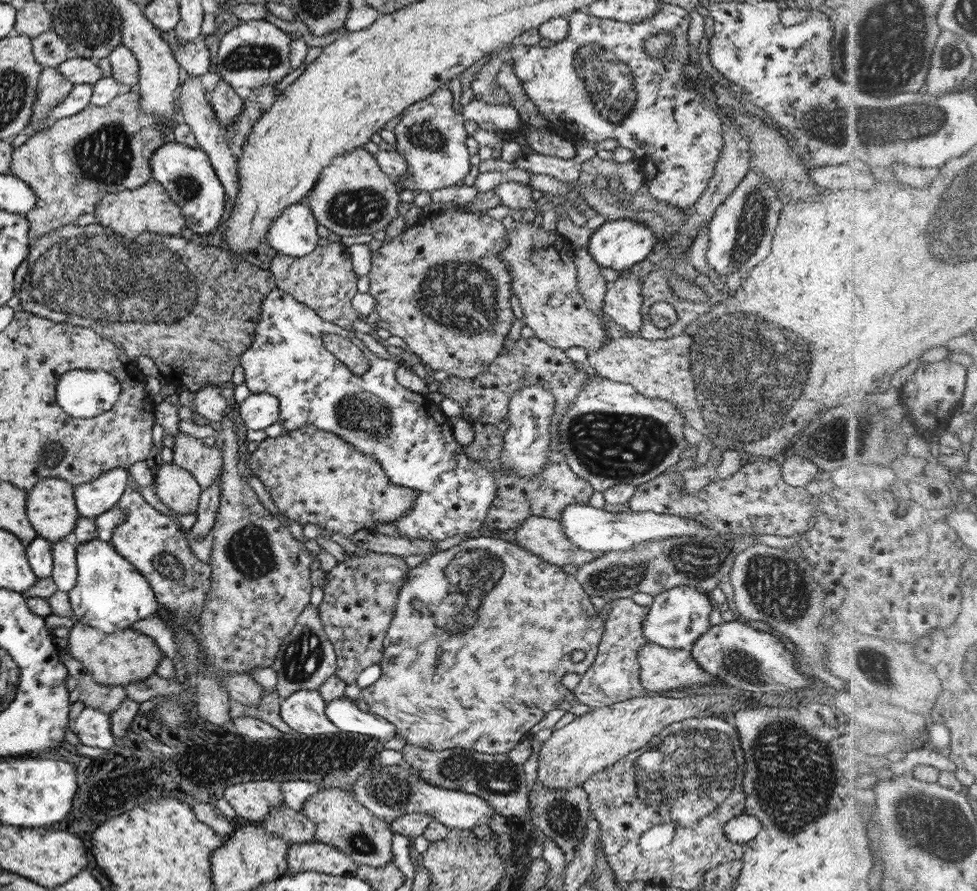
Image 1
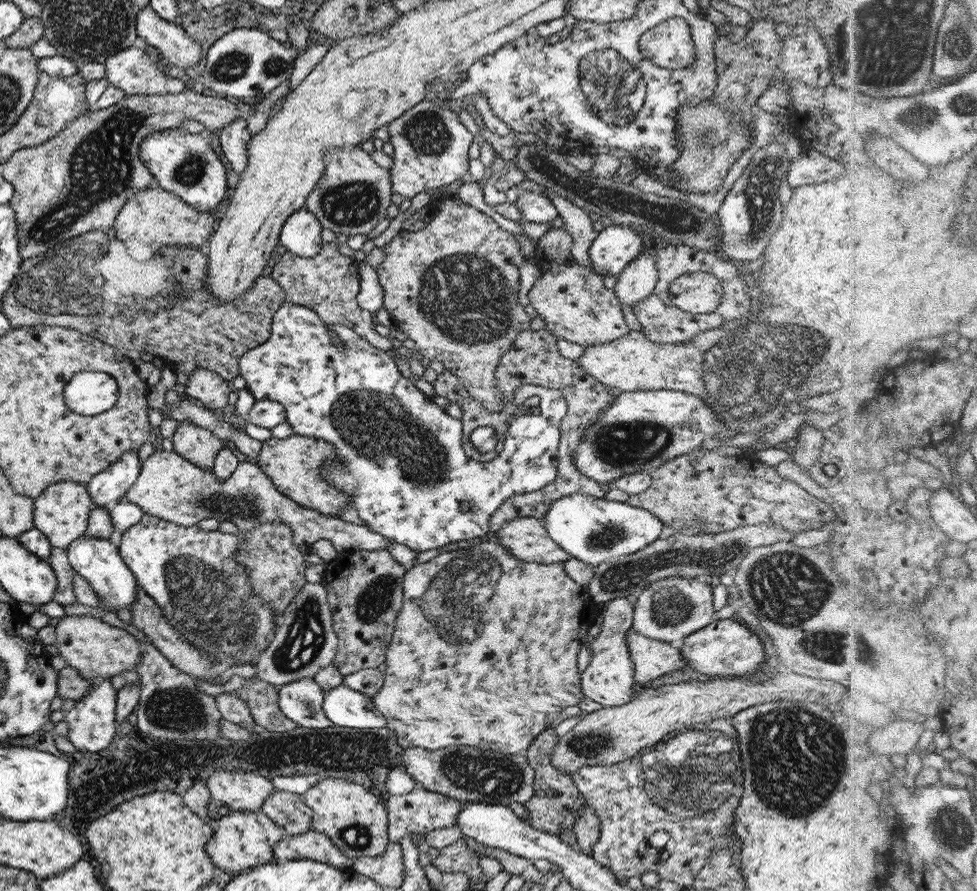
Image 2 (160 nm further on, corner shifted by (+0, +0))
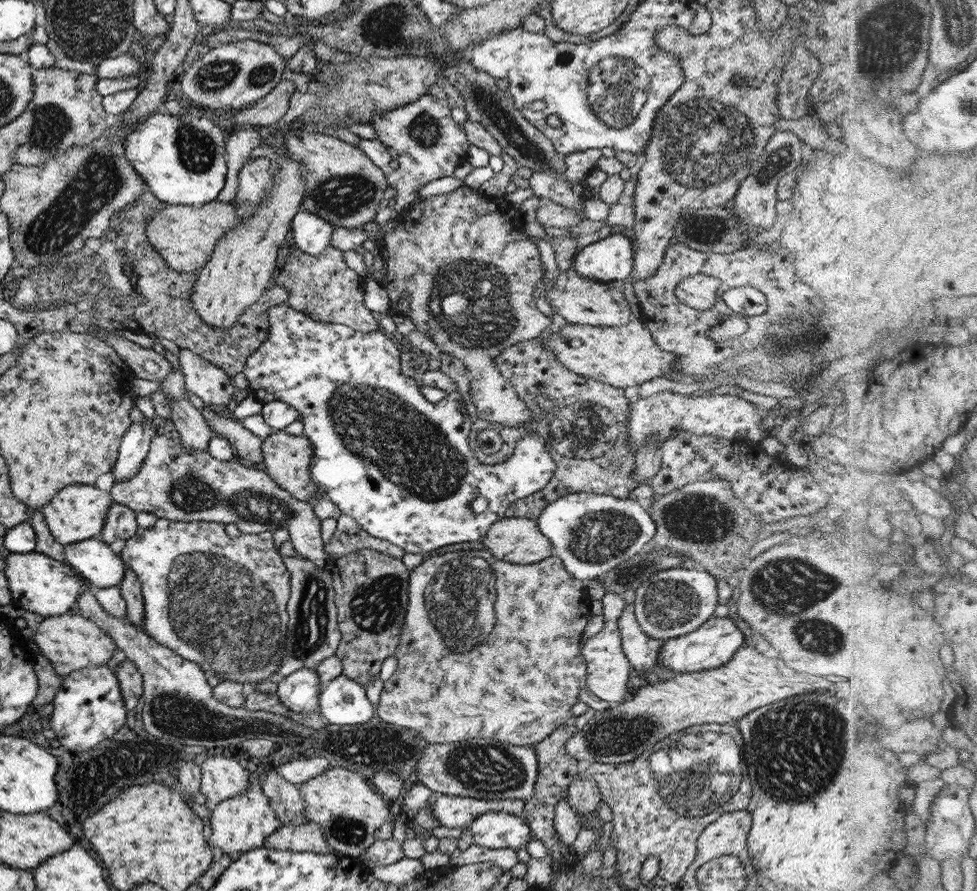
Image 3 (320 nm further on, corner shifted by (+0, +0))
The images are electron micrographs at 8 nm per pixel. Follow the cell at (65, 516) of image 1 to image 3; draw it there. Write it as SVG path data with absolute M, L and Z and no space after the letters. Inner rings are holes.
M71 484L58 490L39 510L53 538L64 545L98 538L111 503L110 493L101 491L94 485Z

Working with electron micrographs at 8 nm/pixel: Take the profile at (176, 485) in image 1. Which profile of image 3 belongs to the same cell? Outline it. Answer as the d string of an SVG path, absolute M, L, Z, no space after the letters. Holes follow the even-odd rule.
M167 433L155 435L150 440L147 455L135 474L123 482L113 483L109 492L111 501L134 511L155 515L158 519L220 522L223 525L231 523L235 524L241 533L247 534L265 531L272 533L277 528L285 528L297 555L304 556L319 569L325 567L328 556L323 551L324 544L321 542L321 520L312 512L311 504L297 500L290 492L279 488L265 471L253 469L237 459L217 460L209 456L206 450L187 450L183 447L177 436L169 437Z

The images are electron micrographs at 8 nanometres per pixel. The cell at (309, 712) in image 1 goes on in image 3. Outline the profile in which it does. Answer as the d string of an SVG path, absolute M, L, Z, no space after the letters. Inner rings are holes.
M301 668L285 676L278 684L276 695L293 717L313 714L318 708L321 683L313 669Z

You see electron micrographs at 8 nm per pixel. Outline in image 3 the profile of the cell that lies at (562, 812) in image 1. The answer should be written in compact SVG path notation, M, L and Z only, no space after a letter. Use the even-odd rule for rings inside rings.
M564 726L554 729L547 738L536 742L533 745L534 753L537 759L536 781L533 785L533 796L523 804L523 821L530 828L530 834L535 839L540 840L547 849L551 858L558 861L563 856L567 856L570 849L563 845L553 828L553 809L558 801L567 798L568 784L578 776L581 762L566 753L565 743L575 732L574 726Z

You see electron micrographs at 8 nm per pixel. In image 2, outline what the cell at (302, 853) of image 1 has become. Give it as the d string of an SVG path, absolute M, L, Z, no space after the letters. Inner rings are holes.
M305 831L296 835L285 835L272 846L272 858L276 861L291 859L313 859L327 863L337 870L350 867L352 859L341 854L339 849L319 831Z

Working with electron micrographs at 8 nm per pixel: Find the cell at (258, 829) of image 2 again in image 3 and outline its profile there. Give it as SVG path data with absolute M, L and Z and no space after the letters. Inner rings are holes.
M248 770L249 788L245 792L211 805L209 817L211 835L207 844L211 843L221 848L223 854L231 858L243 851L264 845L264 840L281 825L274 815L274 810L269 806L269 801L260 790L260 779L261 776L258 776L255 771Z

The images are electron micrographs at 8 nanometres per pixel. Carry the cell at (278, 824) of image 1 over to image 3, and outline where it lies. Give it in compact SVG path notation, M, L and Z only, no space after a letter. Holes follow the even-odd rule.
M267 771L260 779L260 790L269 801L269 806L274 810L274 815L281 824L302 825L307 822L303 818L304 802L299 795L297 786L289 784L277 771Z

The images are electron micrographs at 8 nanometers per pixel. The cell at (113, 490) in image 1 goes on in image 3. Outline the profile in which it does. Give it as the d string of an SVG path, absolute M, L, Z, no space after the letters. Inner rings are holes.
M145 418L144 421L131 423L122 436L116 463L111 470L113 483L123 482L131 478L143 462L152 439L153 428L150 420Z

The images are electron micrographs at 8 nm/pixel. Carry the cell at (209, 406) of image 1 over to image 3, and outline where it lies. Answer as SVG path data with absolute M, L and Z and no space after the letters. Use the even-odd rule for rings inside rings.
M179 349L177 356L185 390L196 403L226 405L233 399L236 389L224 370L187 349Z

